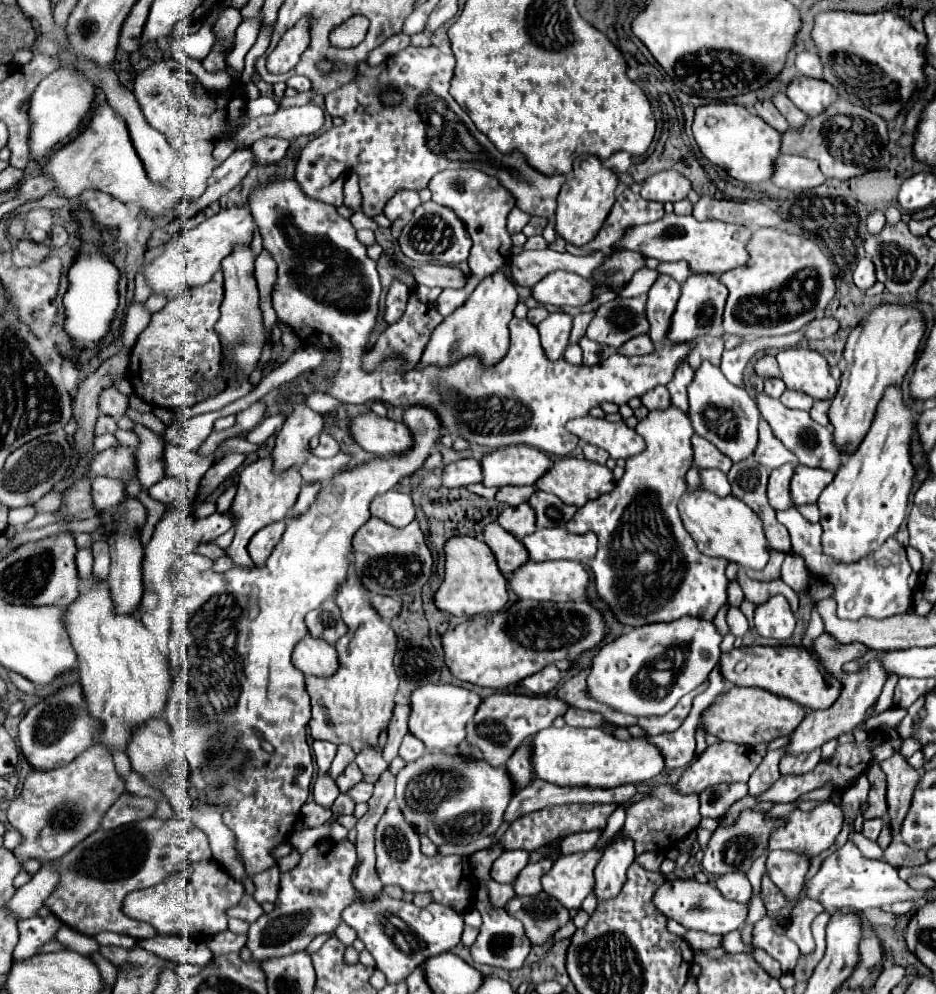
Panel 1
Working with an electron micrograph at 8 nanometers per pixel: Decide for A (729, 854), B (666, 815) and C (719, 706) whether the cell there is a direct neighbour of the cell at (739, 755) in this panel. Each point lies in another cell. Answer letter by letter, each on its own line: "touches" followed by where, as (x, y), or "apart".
A: apart
B: touches (683, 792)
C: touches (737, 743)

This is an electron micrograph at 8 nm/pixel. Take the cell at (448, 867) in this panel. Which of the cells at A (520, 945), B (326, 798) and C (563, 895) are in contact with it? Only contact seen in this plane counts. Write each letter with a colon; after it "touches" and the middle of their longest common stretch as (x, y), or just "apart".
A: touches (475, 893)
B: apart
C: apart

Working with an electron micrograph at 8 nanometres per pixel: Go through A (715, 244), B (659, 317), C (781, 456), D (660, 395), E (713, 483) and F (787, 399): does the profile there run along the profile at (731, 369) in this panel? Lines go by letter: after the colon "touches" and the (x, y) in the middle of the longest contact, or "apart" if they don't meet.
A: apart
B: apart
C: apart
D: apart
E: apart
F: apart

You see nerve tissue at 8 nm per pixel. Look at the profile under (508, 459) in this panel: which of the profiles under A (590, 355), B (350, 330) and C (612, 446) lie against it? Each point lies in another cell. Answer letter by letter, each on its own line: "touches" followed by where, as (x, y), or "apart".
A: apart
B: touches (527, 445)
C: apart

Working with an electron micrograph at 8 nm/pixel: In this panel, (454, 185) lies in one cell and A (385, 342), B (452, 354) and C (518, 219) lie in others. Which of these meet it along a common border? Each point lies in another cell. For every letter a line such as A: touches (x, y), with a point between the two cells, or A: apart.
A: touches (438, 311)
B: touches (472, 292)
C: touches (506, 221)

